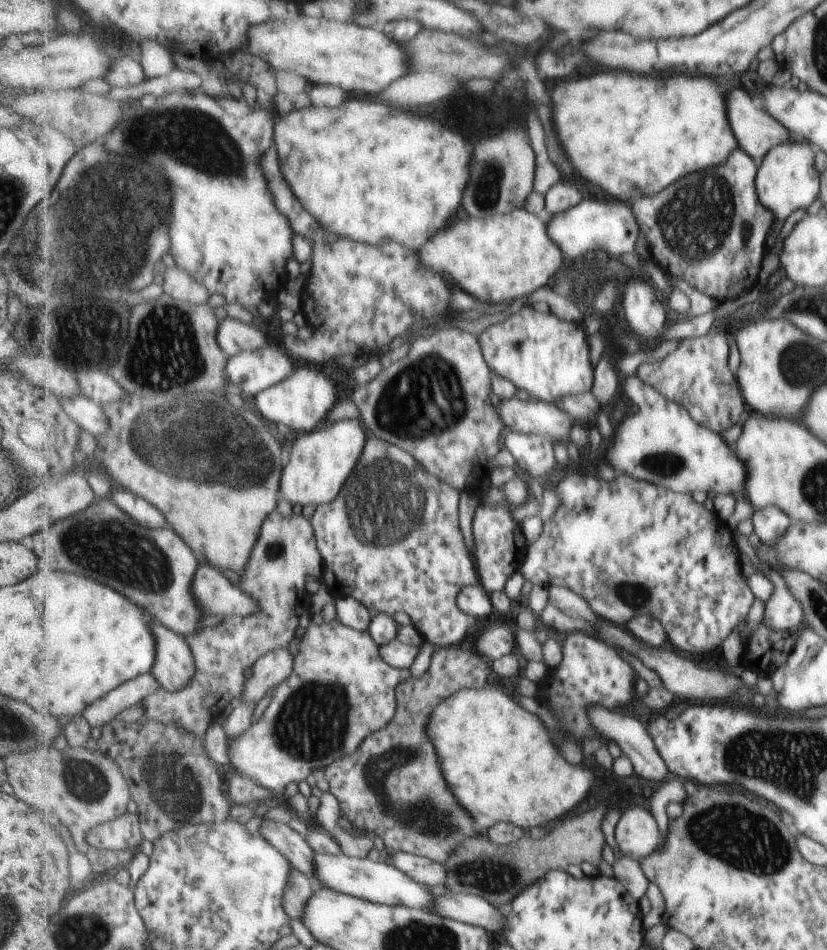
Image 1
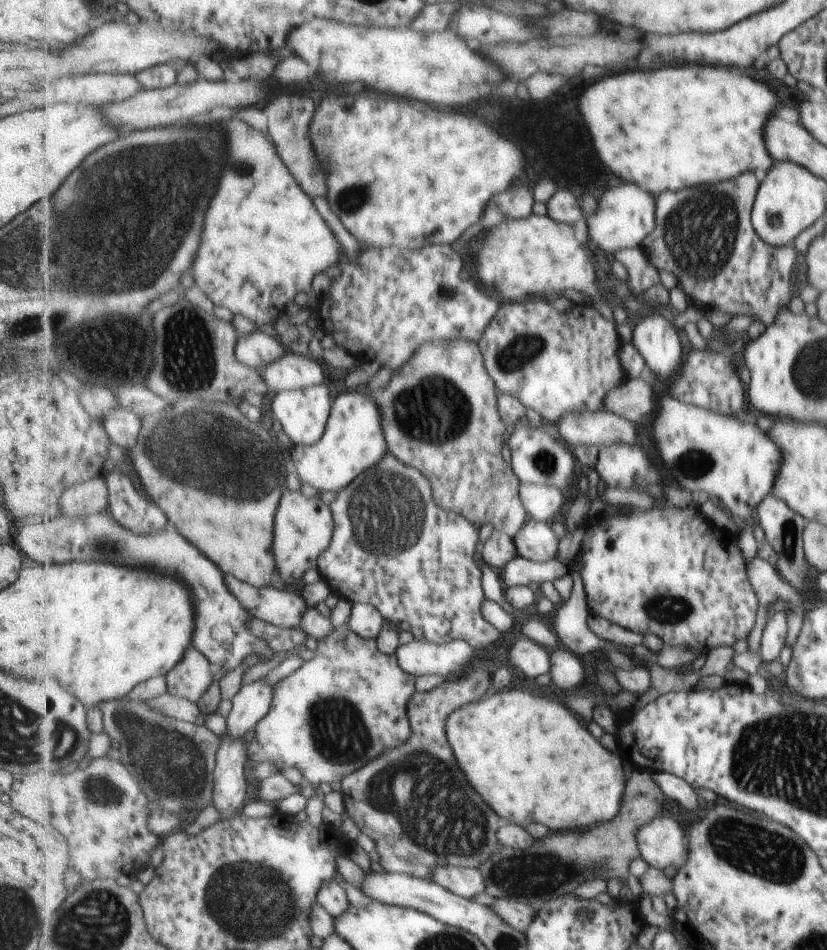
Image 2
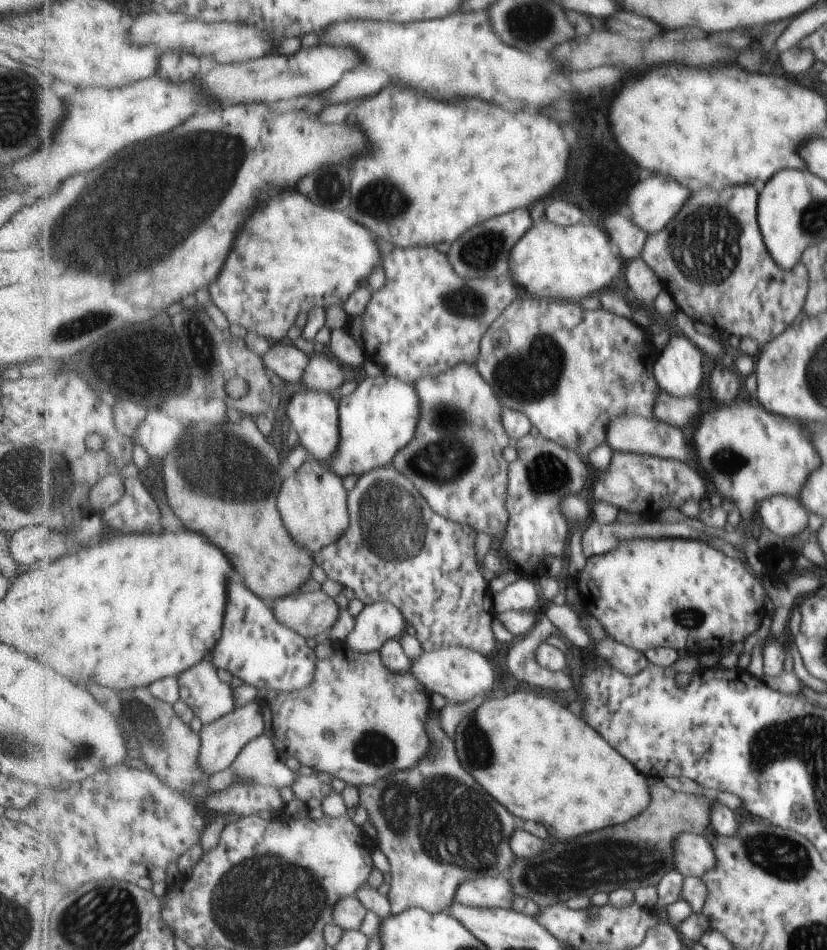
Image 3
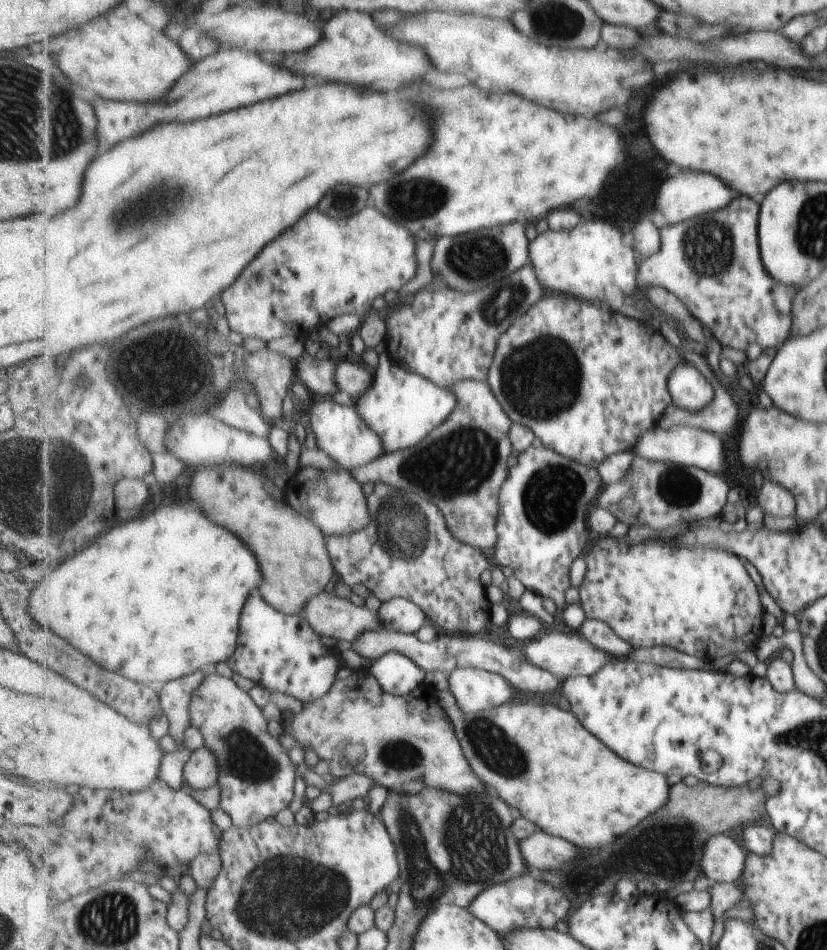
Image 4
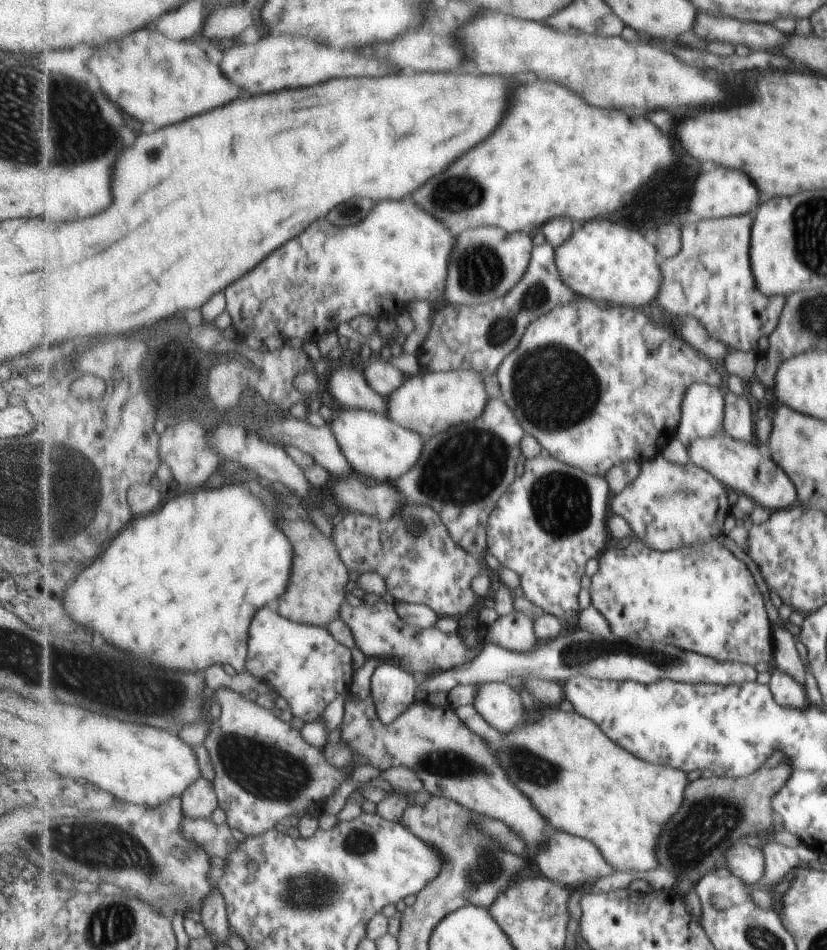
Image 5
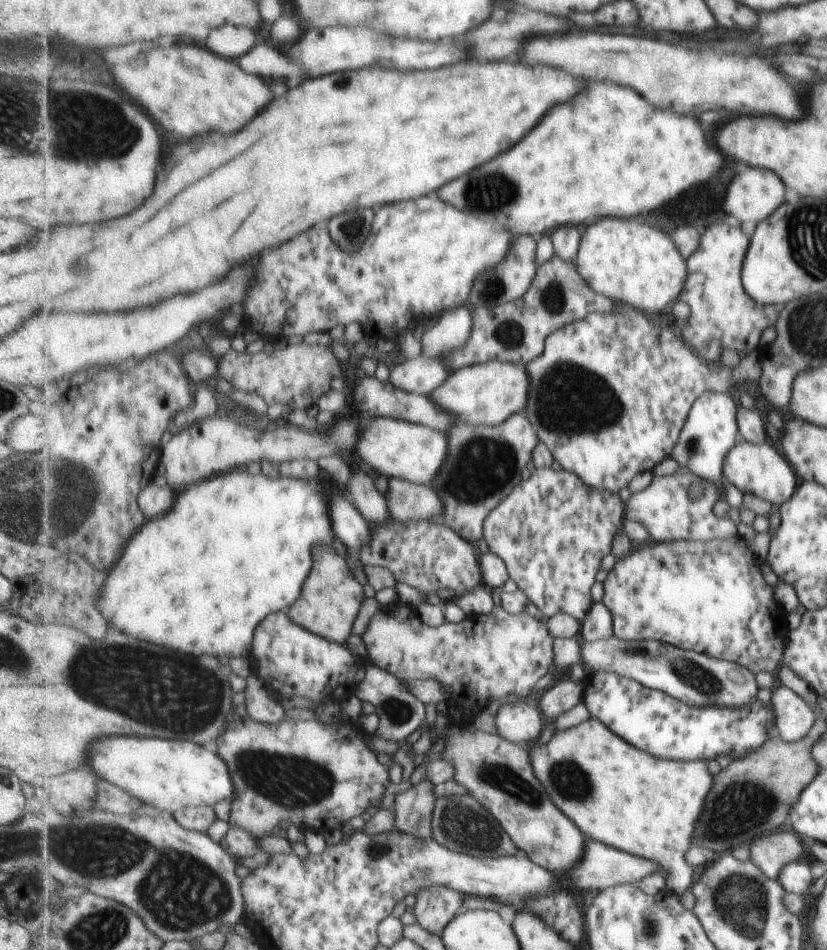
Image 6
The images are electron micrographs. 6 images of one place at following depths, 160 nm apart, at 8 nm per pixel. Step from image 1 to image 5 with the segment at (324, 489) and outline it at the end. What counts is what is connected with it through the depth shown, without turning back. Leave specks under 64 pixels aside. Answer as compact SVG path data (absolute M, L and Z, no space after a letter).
M453 370L431 373L423 371L403 382L399 390L387 397L389 416L395 424L409 428L411 432L421 434L423 438L437 436L449 428L471 423L483 416L485 406L489 406L491 395L500 394L498 383L483 378L477 370Z

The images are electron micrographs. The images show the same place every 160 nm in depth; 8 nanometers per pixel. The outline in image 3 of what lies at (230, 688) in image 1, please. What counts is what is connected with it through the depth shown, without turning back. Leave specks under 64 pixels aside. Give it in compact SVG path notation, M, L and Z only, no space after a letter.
M309 456L295 471L295 476L284 480L278 492L278 505L295 542L311 554L317 554L337 543L349 532L351 514L347 510L347 490L339 474L335 474L317 458Z

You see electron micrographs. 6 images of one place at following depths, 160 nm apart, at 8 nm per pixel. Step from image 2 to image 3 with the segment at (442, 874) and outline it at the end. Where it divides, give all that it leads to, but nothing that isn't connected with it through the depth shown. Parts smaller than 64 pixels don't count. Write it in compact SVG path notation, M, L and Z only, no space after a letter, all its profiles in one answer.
M508 875L477 876L471 880L465 880L457 892L457 901L469 908L497 908L507 910L511 908L512 900L519 898L515 894L515 888L511 886L511 878Z

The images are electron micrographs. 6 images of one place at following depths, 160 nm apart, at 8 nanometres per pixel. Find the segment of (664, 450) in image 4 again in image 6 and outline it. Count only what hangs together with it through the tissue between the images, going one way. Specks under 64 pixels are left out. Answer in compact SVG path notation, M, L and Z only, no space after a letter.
M745 439L737 440L724 456L723 478L741 493L750 492L769 504L785 503L795 492L795 474L791 472L785 458L769 444L753 444Z

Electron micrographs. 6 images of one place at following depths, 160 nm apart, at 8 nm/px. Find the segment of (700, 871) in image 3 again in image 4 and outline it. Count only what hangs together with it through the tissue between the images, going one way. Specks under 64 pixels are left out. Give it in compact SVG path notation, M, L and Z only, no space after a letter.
M717 834L705 840L703 875L715 883L736 883L745 868L745 849L729 836Z

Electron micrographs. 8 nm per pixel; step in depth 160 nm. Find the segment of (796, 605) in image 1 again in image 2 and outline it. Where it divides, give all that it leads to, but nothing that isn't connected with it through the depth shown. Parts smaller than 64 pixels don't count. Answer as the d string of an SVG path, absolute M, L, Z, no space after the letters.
M779 610L768 617L760 637L758 655L761 657L761 662L768 663L778 659L787 632L786 613L786 610Z

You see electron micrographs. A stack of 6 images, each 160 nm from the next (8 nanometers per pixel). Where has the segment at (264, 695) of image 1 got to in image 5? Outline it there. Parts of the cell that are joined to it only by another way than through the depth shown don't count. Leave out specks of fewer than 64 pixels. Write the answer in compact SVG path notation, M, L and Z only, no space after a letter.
M203 776L187 788L182 798L182 812L187 818L209 818L218 806L220 803L214 784Z

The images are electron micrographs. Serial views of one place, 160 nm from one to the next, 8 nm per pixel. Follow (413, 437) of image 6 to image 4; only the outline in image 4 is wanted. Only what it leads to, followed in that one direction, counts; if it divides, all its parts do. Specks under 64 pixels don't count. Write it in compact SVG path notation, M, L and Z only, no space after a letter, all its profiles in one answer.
M324 398L324 400L317 400L311 406L310 425L316 437L317 448L324 451L337 465L348 471L351 468L366 465L371 460L379 460L387 456L385 444L381 440L383 436L365 424L355 404L340 406L330 398Z

